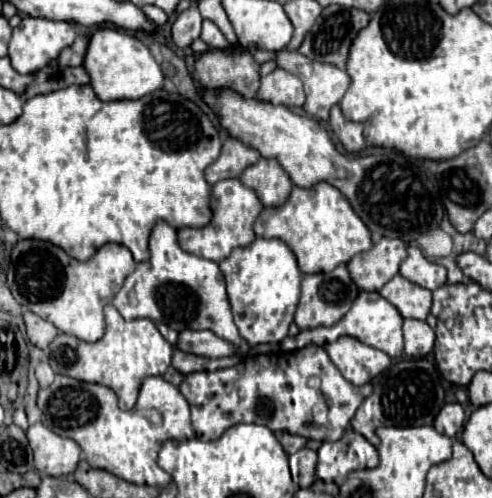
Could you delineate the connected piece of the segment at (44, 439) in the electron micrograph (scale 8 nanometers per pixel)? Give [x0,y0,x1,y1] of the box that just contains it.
[27,423,81,477]

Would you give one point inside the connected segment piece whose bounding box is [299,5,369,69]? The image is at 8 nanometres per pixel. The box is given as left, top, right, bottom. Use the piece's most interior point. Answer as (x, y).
(328, 41)

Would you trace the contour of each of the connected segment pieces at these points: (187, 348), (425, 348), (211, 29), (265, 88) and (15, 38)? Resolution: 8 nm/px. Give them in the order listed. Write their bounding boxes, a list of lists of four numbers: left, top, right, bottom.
[[177,329,233,357],[403,319,435,357],[201,21,231,49],[257,69,305,107],[9,15,77,75]]

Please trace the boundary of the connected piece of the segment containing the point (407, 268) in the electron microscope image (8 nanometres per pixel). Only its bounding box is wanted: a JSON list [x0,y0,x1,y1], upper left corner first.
[399,247,447,291]

